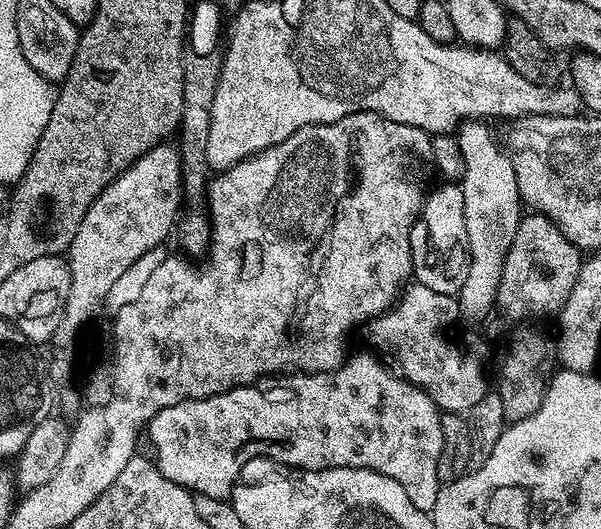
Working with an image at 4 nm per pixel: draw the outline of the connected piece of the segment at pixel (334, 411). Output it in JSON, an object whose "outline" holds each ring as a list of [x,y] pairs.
{"outline":[[[351,354],[346,362],[334,371],[316,371],[299,374],[295,378],[298,380],[291,387],[285,387],[282,383],[276,384],[275,387],[262,387],[263,385],[234,387],[231,391],[225,391],[207,399],[186,399],[183,403],[162,409],[162,411],[152,417],[148,424],[150,443],[154,446],[152,458],[157,463],[160,473],[164,473],[164,477],[168,477],[168,481],[176,481],[191,493],[198,492],[208,497],[225,500],[231,498],[232,492],[240,479],[240,476],[238,476],[238,455],[243,455],[246,459],[254,459],[257,455],[267,455],[268,458],[275,459],[276,462],[283,463],[286,467],[294,467],[286,469],[301,469],[302,471],[327,471],[333,467],[359,467],[362,470],[375,471],[384,477],[390,477],[392,481],[400,484],[404,489],[404,493],[408,493],[408,497],[412,501],[412,505],[416,505],[416,509],[427,513],[433,512],[436,505],[436,497],[440,490],[437,469],[441,453],[444,450],[444,444],[442,444],[443,416],[440,414],[437,405],[423,391],[410,386],[405,379],[395,374],[377,354],[369,354]]]}

